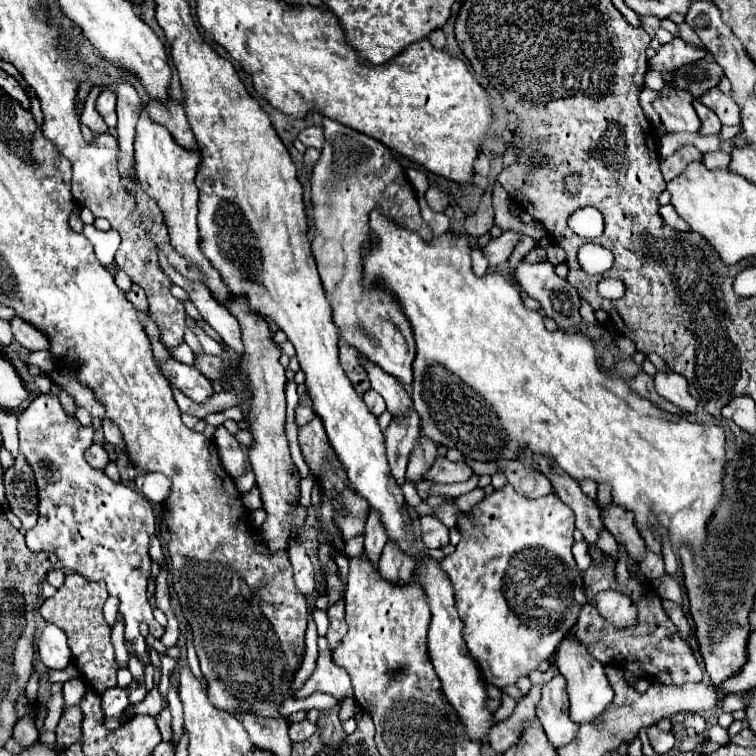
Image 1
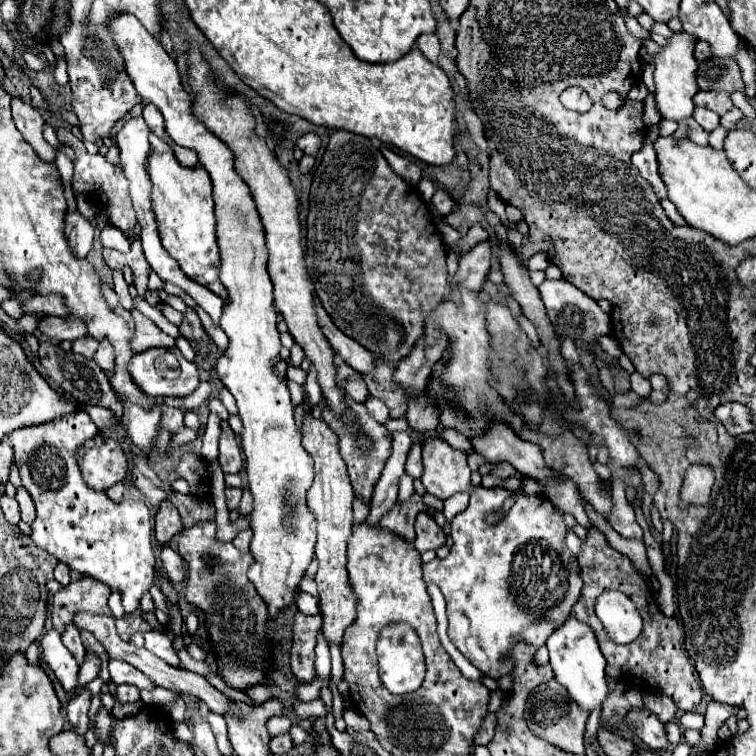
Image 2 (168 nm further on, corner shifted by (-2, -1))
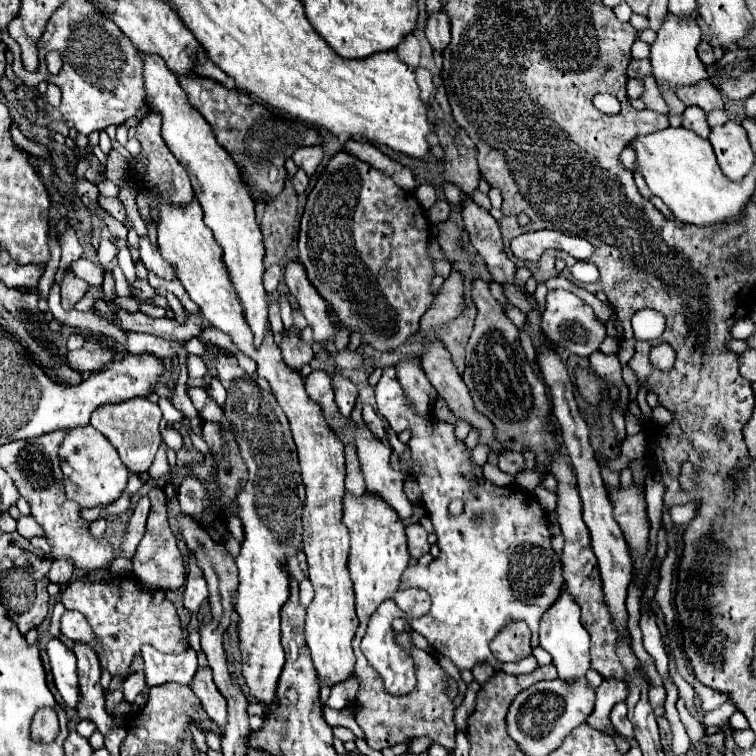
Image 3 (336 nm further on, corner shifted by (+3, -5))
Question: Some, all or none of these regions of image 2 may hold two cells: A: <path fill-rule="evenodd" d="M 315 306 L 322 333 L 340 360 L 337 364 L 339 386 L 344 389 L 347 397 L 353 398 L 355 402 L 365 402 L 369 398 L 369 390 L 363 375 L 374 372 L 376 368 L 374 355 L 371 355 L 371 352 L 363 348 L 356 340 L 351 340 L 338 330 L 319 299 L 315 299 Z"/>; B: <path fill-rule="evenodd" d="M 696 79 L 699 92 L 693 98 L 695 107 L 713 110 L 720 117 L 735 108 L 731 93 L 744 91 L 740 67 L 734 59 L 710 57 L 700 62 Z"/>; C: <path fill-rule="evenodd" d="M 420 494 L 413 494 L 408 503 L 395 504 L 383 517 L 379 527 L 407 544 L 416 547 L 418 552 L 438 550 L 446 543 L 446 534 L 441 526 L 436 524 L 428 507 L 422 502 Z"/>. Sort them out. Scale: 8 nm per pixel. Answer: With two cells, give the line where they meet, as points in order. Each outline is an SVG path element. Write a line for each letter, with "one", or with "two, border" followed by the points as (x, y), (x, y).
A: two, border (340, 361), (342, 360), (363, 374)
B: two, border (699, 91), (725, 90), (730, 93)
C: two, border (427, 511), (422, 511), (414, 521), (413, 545)

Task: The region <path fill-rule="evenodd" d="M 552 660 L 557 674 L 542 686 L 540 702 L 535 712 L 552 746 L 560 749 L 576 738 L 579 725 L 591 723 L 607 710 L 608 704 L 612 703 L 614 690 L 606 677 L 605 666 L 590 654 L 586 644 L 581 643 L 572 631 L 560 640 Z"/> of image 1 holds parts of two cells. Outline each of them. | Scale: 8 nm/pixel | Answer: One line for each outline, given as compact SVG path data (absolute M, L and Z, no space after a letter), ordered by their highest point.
M569 632L560 640L560 644L553 653L553 665L557 674L562 675L566 682L566 692L569 697L570 719L576 724L591 723L595 717L607 710L608 704L612 703L614 690L606 677L605 666L603 666L586 648L586 644L577 639L574 632Z
M555 674L551 681L542 686L535 712L553 747L560 749L576 738L579 724L570 719L569 697L562 675Z

